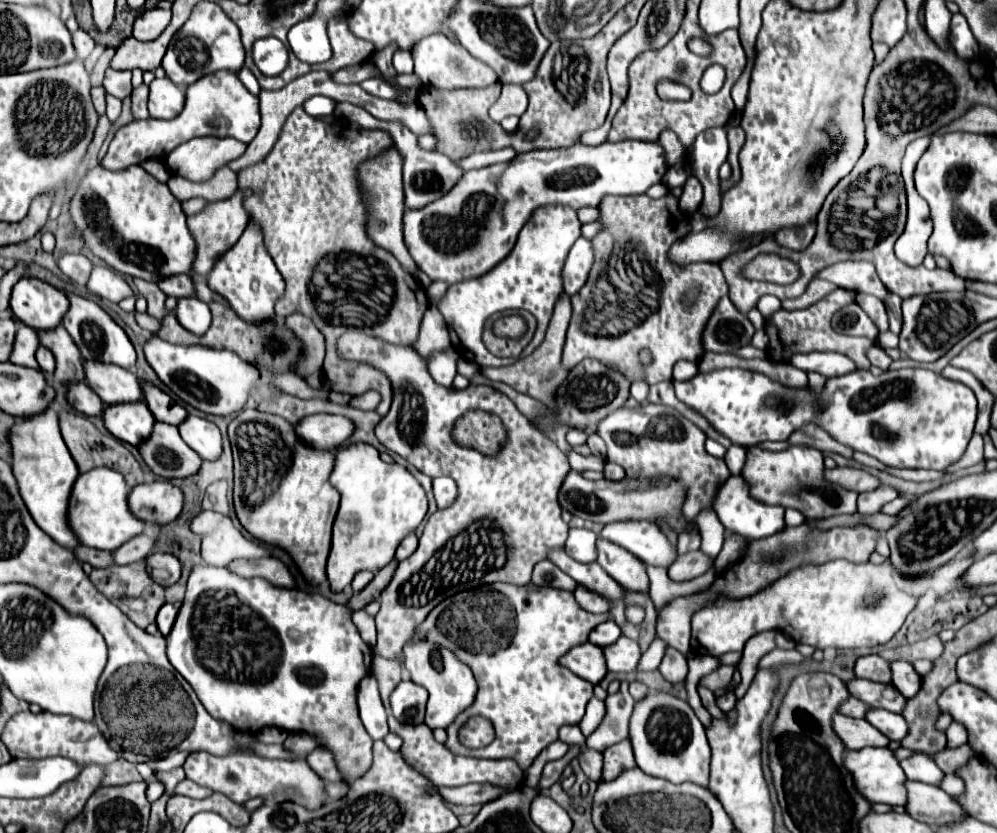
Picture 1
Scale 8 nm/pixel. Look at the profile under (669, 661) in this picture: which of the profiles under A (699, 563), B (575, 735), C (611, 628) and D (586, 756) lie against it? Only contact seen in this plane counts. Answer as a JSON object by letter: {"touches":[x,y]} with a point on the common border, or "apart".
{"A":"apart","B":"apart","C":"apart","D":"apart"}

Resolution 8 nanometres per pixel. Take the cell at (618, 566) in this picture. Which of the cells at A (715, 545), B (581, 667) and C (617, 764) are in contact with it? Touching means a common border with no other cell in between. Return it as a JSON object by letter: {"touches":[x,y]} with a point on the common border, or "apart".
{"A":"apart","B":"apart","C":"apart"}

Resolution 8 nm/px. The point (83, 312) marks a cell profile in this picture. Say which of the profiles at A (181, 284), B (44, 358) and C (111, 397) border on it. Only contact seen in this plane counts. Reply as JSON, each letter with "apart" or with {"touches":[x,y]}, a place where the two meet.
{"A":"apart","B":"apart","C":{"touches":[109,363]}}

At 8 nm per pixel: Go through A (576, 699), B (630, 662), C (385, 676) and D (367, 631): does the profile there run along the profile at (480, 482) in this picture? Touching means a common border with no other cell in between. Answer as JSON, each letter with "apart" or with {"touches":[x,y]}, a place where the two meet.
{"A":{"touches":[463,591]},"B":"apart","C":{"touches":[389,658]},"D":{"touches":[375,632]}}

